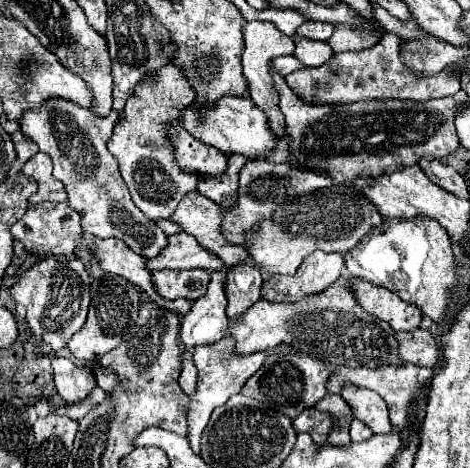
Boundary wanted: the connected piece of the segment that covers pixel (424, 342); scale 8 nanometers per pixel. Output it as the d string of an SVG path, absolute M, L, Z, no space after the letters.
M417 328L411 332L399 332L399 358L415 366L435 366L441 358L441 346L433 332Z

